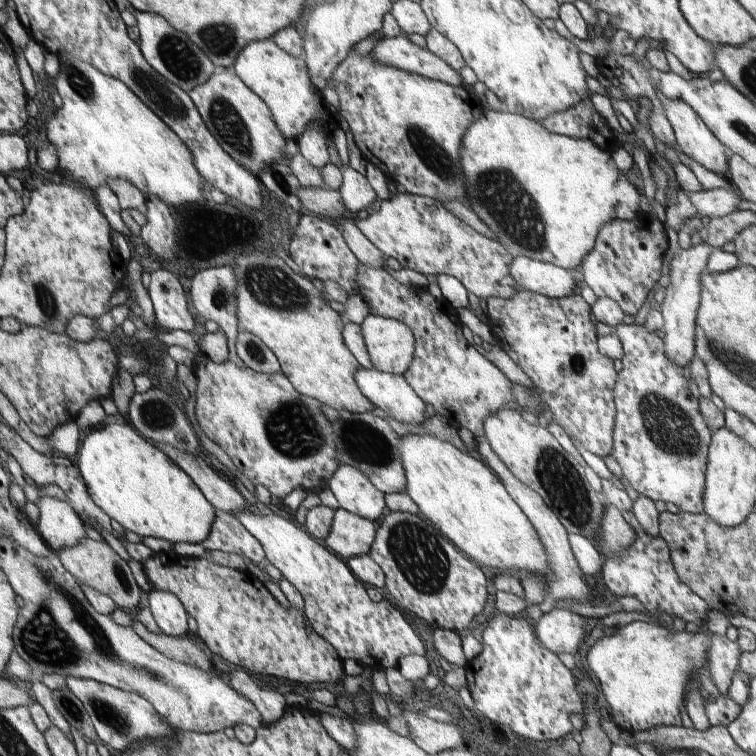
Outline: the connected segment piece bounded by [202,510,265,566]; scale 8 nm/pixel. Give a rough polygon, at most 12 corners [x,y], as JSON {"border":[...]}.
{"border":[[217,510],[210,551],[265,560],[260,541],[235,517]]}

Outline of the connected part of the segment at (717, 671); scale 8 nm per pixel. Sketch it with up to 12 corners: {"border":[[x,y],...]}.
{"border":[[710,633],[708,666],[722,695],[743,653],[737,641]]}

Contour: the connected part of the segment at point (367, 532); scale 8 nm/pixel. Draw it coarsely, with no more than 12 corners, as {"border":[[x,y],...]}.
{"border":[[336,510],[326,544],[344,560],[369,554],[370,520]]}

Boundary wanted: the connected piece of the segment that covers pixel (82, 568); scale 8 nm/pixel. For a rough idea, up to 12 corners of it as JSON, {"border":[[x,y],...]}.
{"border":[[90,537],[57,552],[79,584],[135,612],[140,588],[126,560]]}

